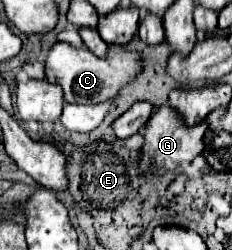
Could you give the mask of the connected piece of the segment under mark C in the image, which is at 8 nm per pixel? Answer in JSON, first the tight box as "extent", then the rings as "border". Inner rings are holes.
{"extent":[45,42,141,104],"border":[[[57,42],[49,48],[45,60],[45,80],[59,84],[65,92],[65,102],[73,104],[99,104],[113,98],[141,68],[135,52],[125,52],[121,46],[109,46],[107,58],[97,58],[89,48],[73,48],[65,42]]]}

